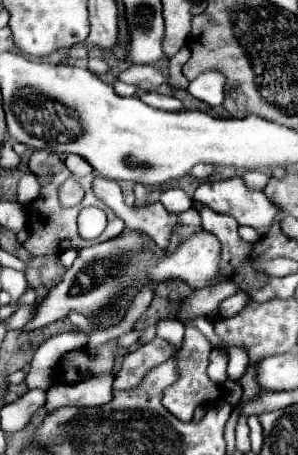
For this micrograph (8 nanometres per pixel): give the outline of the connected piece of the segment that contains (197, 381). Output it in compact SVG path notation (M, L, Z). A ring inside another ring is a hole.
M187 324L185 326L185 344L183 344L181 352L177 354L181 378L163 392L163 406L183 422L189 422L193 418L193 412L197 406L203 406L203 404L209 404L209 402L215 402L221 398L219 386L213 384L207 376L207 364L209 364L211 350L213 350L213 346L209 344L209 340L195 326Z

